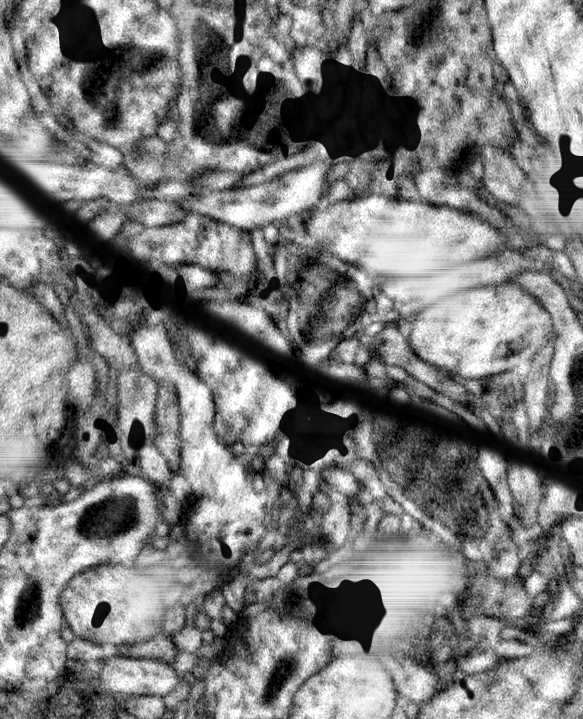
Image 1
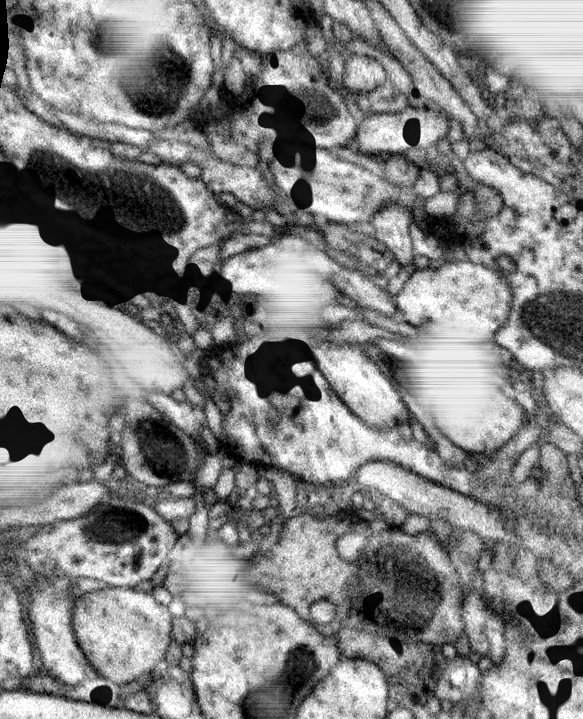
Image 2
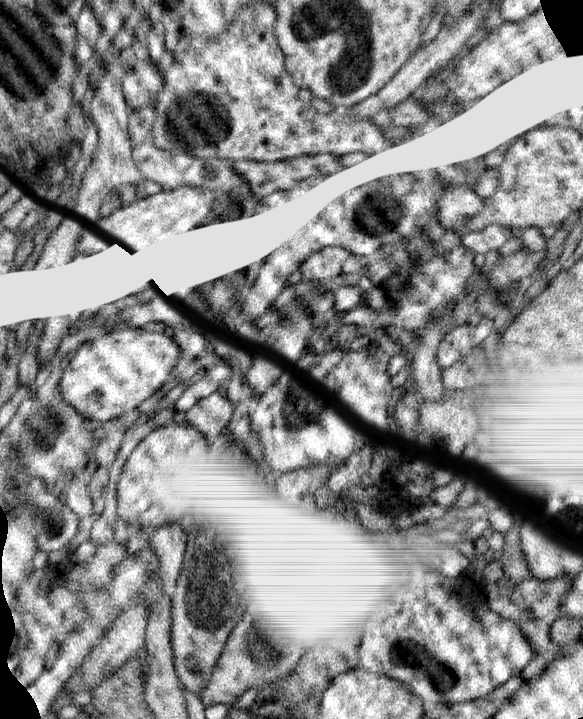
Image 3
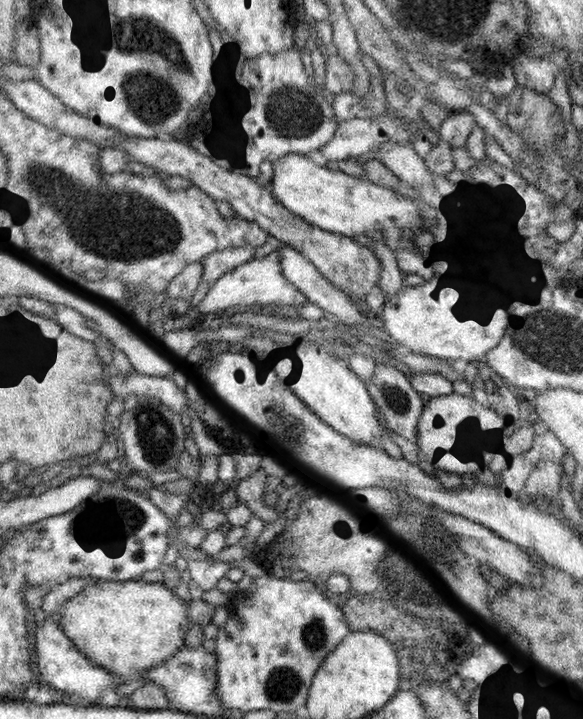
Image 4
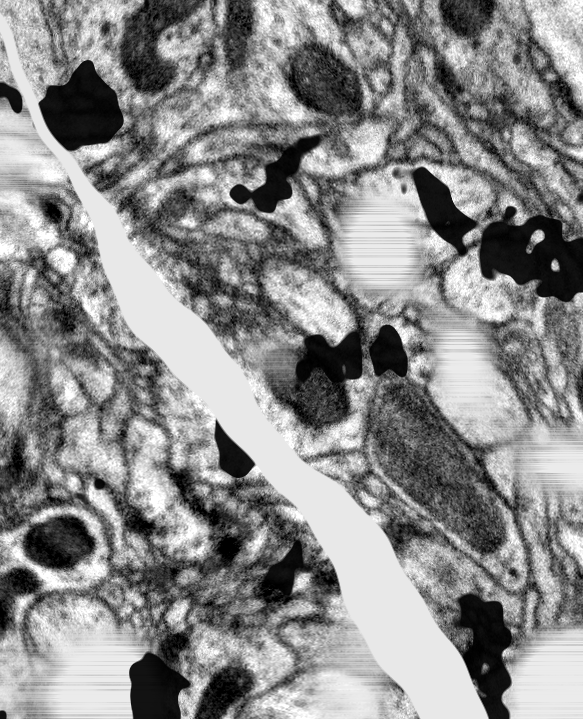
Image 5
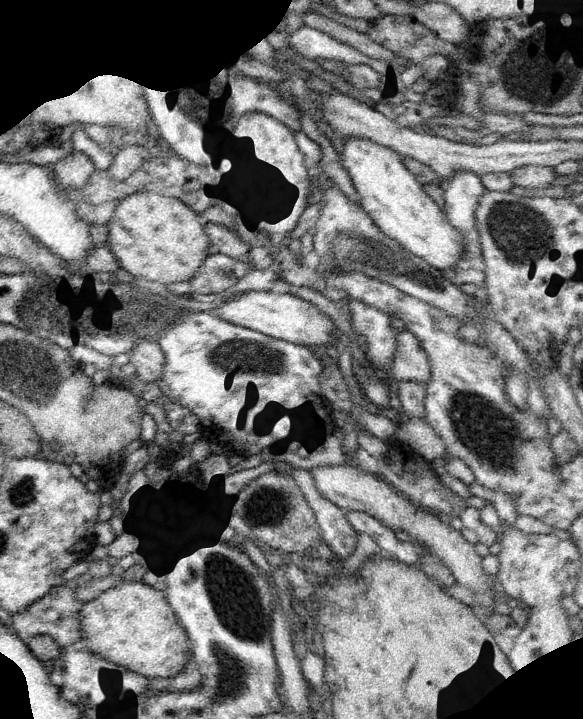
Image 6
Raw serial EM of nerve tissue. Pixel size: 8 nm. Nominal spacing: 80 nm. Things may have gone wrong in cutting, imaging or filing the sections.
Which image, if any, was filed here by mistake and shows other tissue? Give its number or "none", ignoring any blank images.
none

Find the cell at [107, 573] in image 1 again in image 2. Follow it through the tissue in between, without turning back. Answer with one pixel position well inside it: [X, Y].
[124, 635]

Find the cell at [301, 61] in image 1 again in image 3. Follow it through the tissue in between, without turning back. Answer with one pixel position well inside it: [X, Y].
[140, 88]

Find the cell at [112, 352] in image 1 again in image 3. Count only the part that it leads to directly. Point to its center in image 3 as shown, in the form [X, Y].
[468, 373]

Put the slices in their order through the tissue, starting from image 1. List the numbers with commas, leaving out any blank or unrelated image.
1, 5, 3, 6, 4, 2

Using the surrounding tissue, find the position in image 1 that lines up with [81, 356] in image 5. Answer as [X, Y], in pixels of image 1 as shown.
[132, 317]

